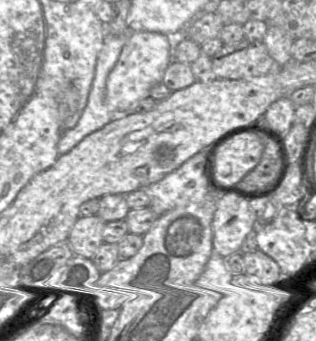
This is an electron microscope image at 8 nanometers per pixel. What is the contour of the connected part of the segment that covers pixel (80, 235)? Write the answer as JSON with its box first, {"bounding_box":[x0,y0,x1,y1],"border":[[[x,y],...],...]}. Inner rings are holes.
{"bounding_box":[67,215,106,259],"border":[[[97,215],[79,217],[67,242],[76,256],[92,259],[104,242],[106,222]]]}

